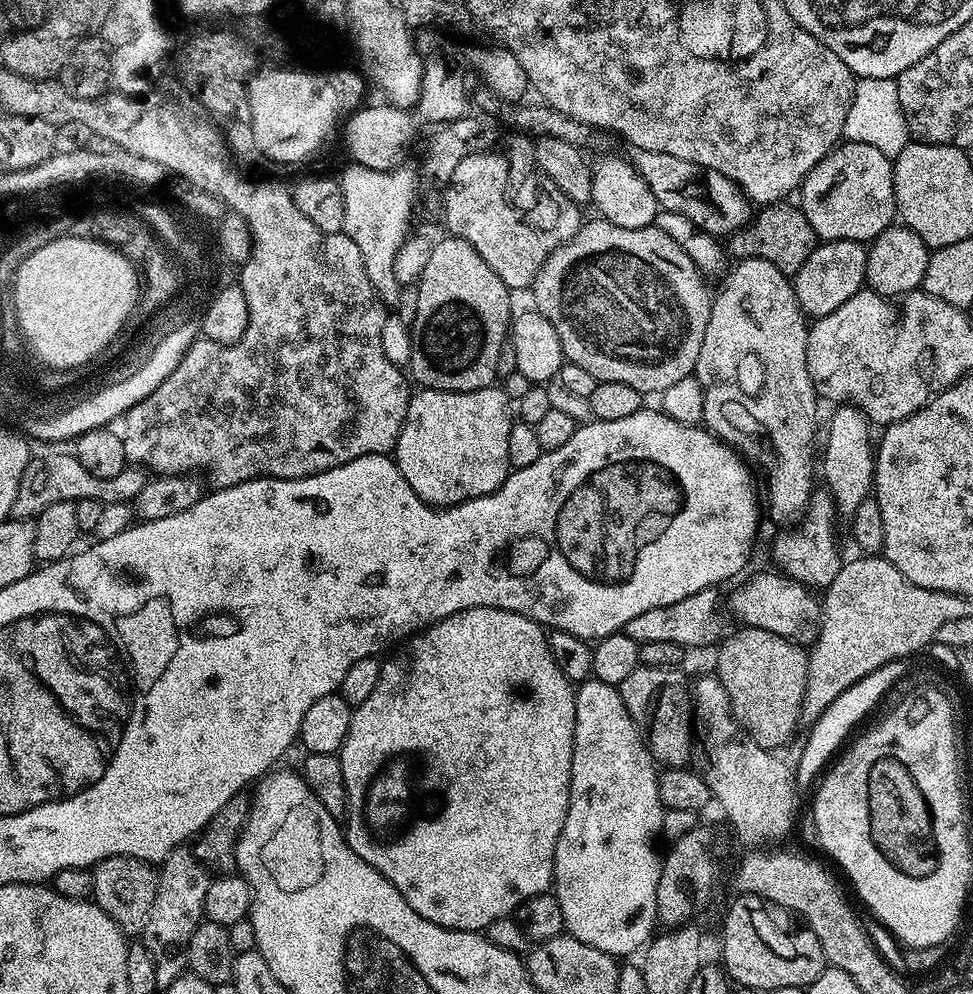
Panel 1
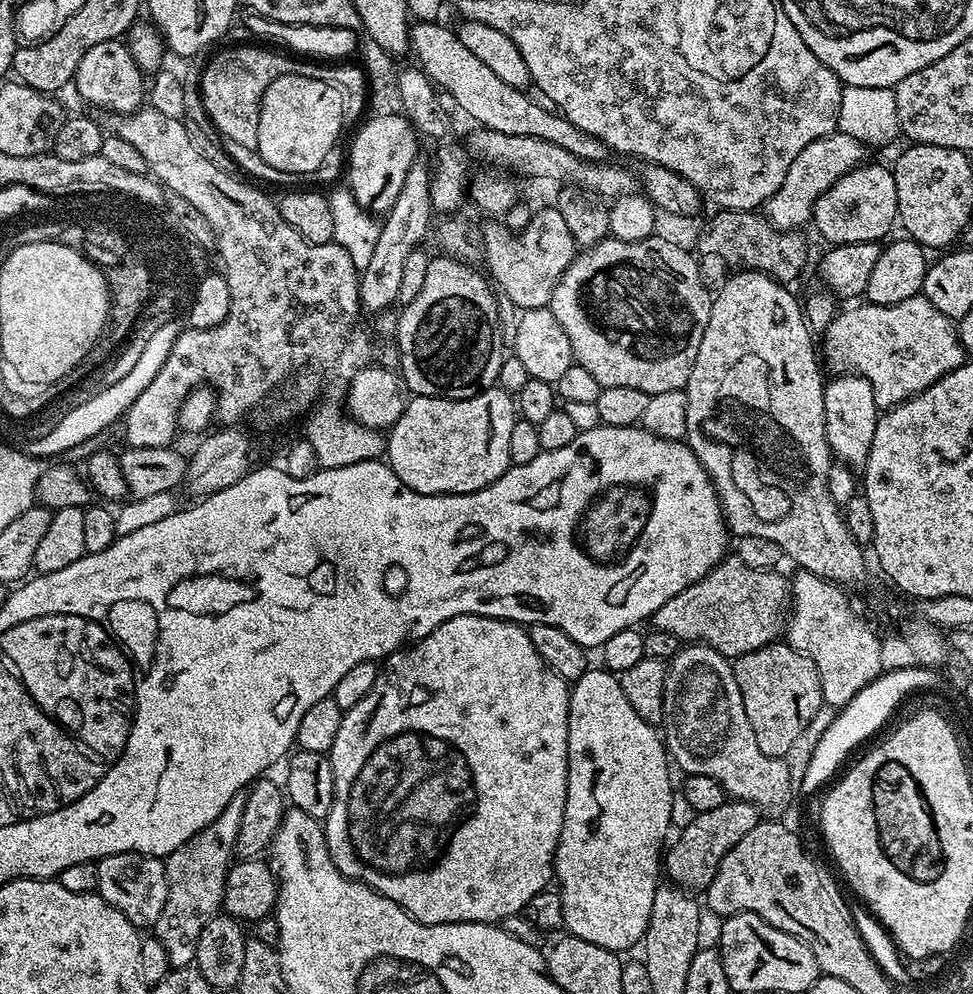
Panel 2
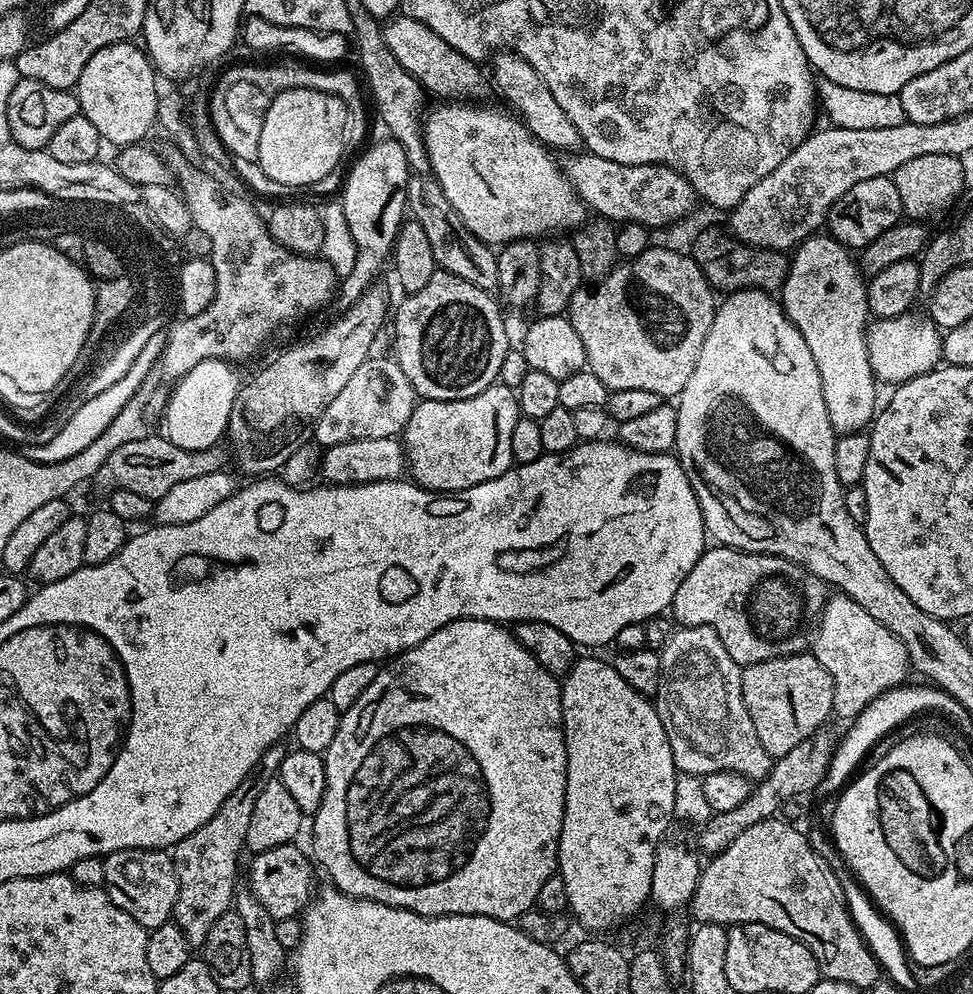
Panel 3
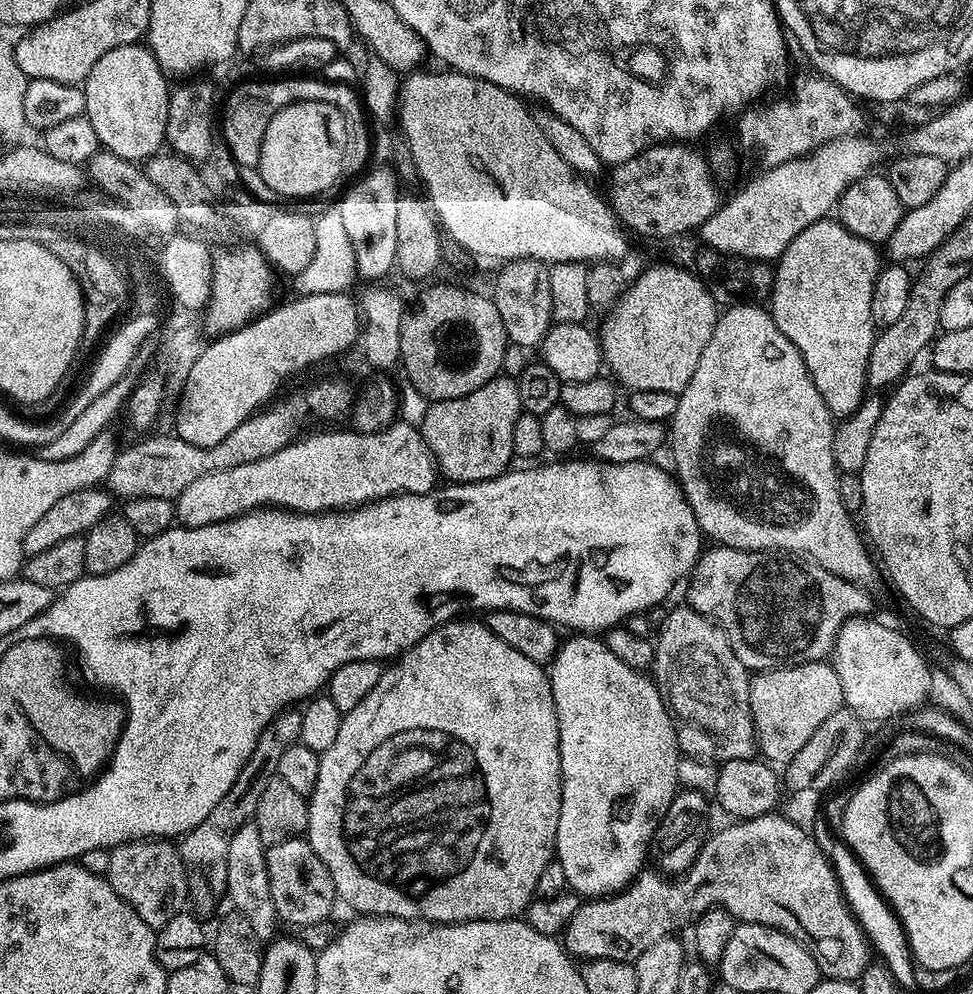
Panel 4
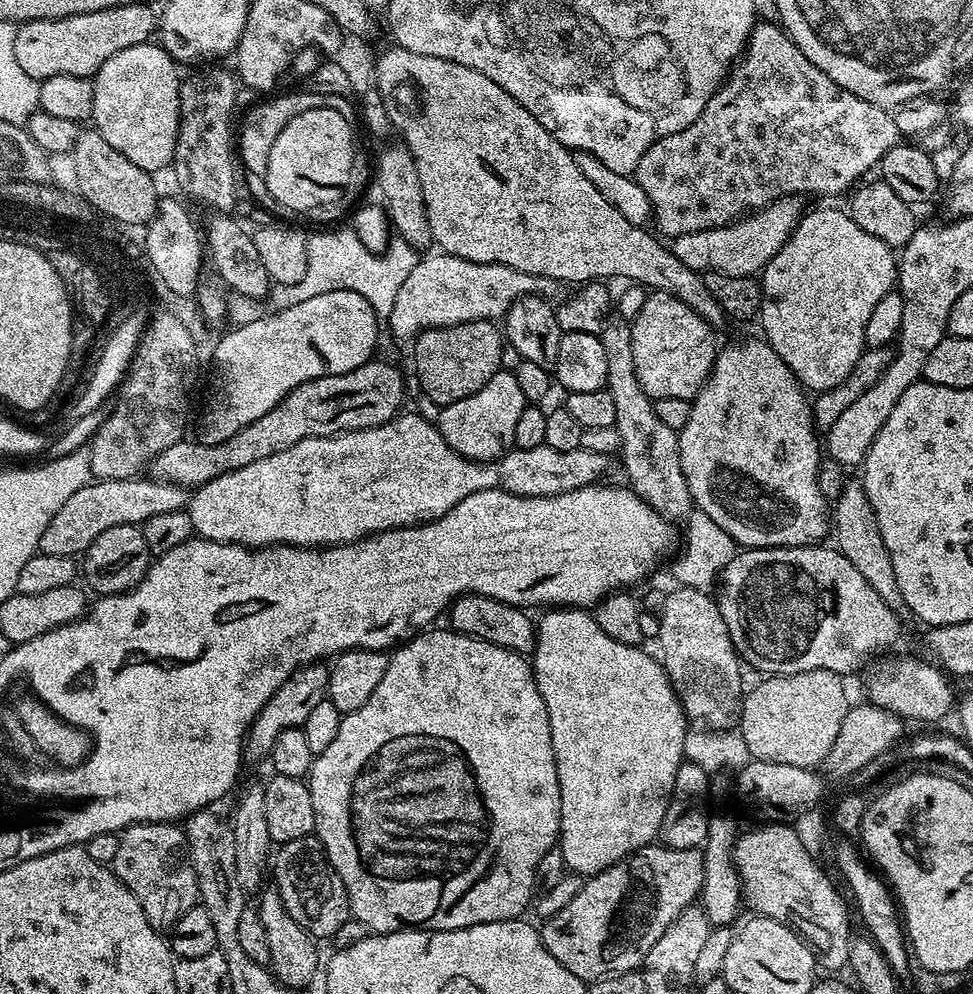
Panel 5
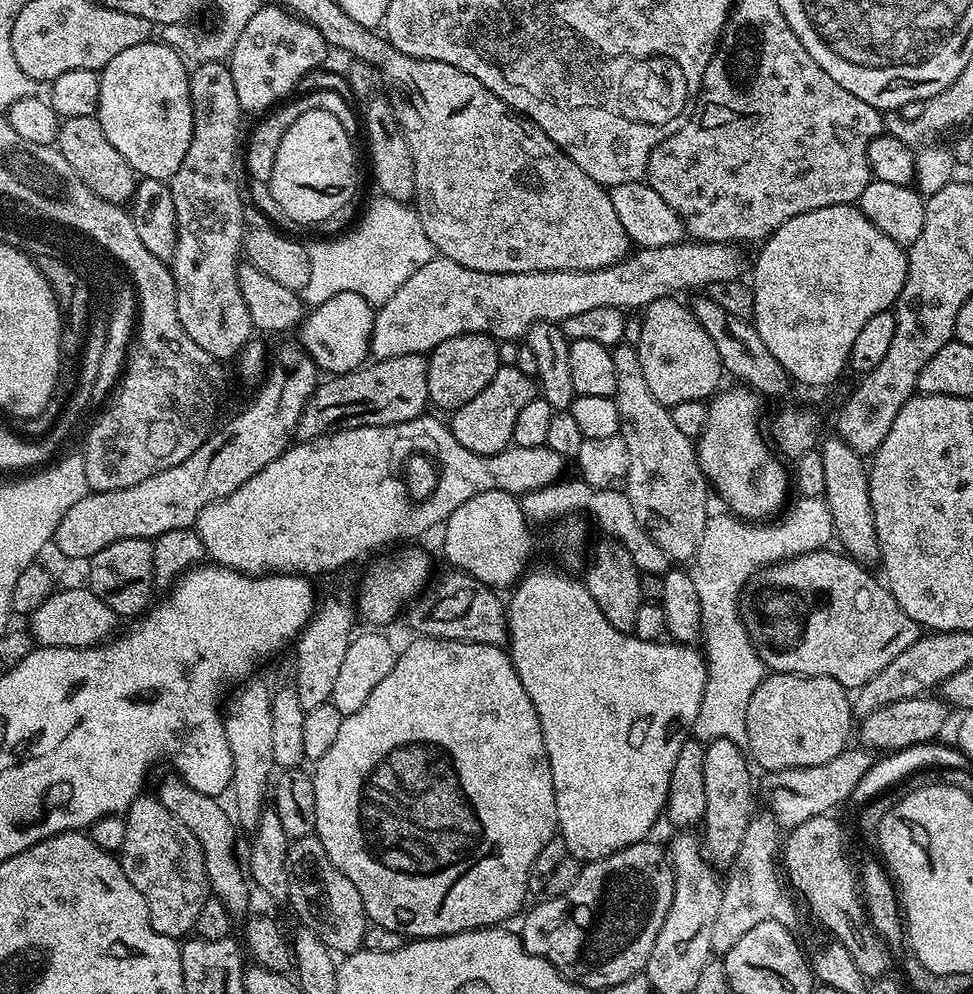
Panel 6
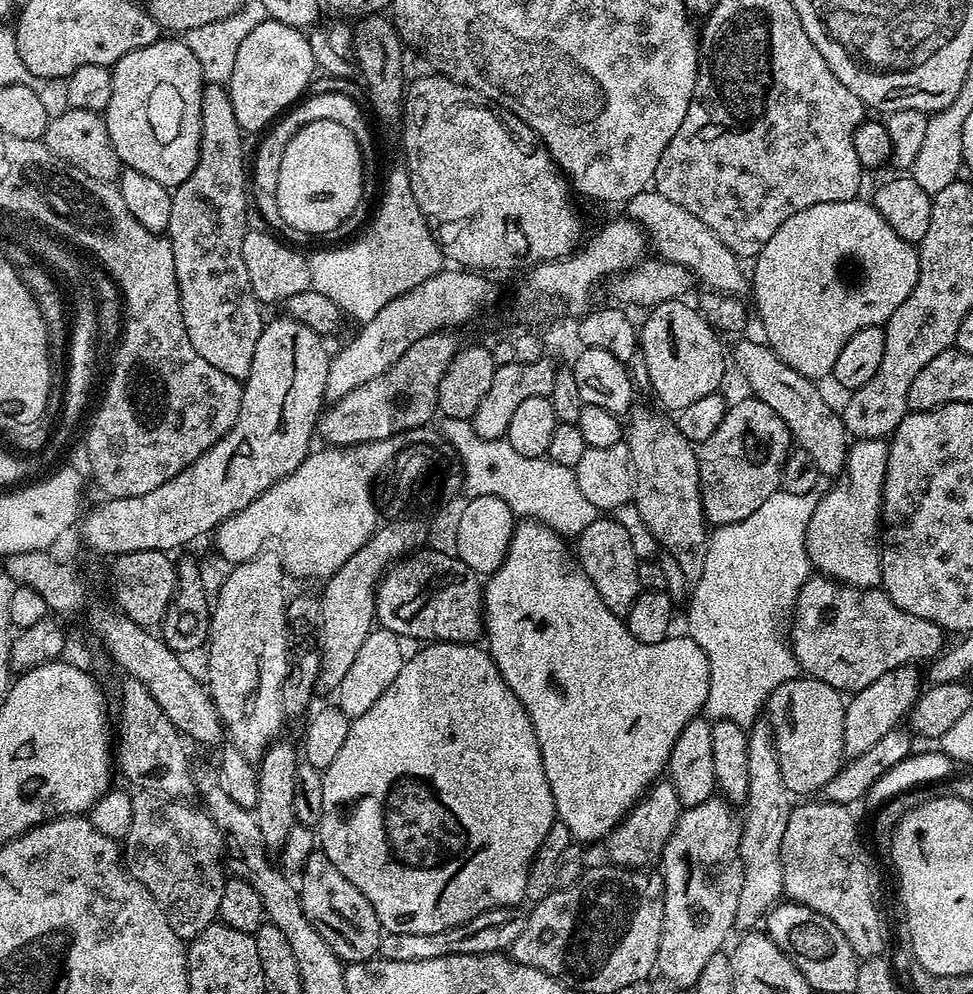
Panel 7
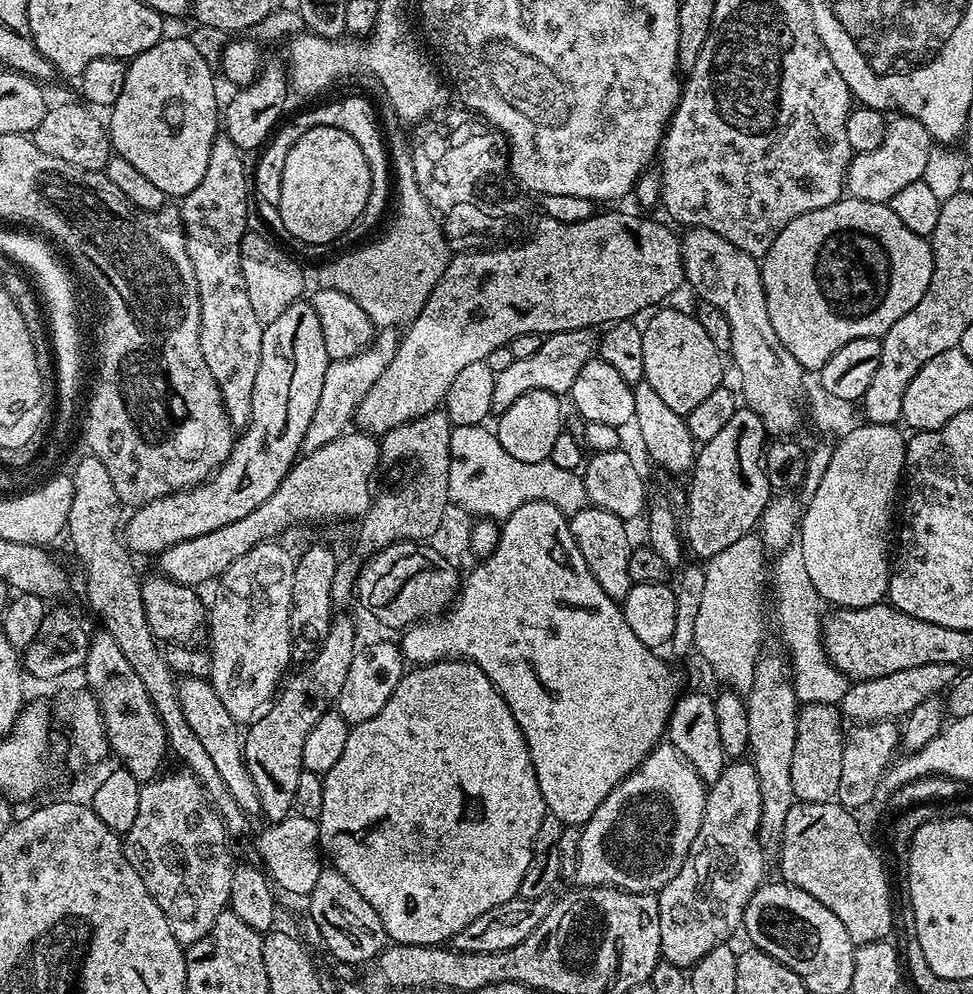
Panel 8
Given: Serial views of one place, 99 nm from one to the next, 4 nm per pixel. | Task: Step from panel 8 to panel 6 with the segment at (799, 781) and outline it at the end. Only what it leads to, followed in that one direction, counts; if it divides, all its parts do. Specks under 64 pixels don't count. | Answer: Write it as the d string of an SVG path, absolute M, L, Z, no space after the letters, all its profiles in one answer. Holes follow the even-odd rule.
M765 675L746 710L746 752L751 763L765 773L822 766L849 747L851 732L853 735L854 704L849 689L825 676Z

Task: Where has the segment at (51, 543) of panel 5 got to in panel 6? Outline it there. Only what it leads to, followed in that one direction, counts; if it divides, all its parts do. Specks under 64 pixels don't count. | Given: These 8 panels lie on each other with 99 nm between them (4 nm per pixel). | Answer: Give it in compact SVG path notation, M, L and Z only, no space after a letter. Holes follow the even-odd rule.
M299 343L282 345L273 356L271 353L270 367L259 381L256 397L229 424L221 423L186 462L178 462L178 466L170 466L170 470L162 470L146 478L146 482L138 482L138 486L109 492L89 491L87 496L78 498L78 502L62 514L62 522L58 522L54 548L56 544L62 555L84 562L98 554L98 550L110 546L110 542L122 538L153 541L166 534L166 530L192 528L207 504L238 490L242 482L254 478L258 470L289 448L298 418L317 383L316 364Z

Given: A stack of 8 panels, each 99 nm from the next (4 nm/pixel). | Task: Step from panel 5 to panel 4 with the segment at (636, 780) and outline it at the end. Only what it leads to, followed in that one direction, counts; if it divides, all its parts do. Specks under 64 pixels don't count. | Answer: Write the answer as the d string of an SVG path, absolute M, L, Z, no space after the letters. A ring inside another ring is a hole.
M572 634L569 637L569 640L567 637L561 643L559 650L556 651L556 658L550 665L550 679L556 717L558 718L558 734L560 735L560 773L562 774L562 810L558 814L558 834L556 835L554 860L555 863L562 866L562 870L566 870L566 882L575 895L581 898L603 898L615 896L617 892L624 891L640 875L649 859L652 836L656 832L658 822L662 822L670 802L678 791L676 728L665 699L660 696L656 685L644 672L636 672L633 668L626 666L624 662L619 661L614 654L610 654L603 639L597 638L595 635Z

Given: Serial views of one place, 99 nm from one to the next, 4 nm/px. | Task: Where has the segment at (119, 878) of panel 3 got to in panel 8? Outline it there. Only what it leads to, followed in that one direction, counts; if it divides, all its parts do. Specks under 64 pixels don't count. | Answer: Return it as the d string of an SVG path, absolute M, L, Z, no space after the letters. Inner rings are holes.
M187 770L179 771L173 776L161 775L141 787L134 826L123 833L122 839L130 866L138 870L138 878L146 882L146 890L150 890L154 902L162 906L162 914L166 914L166 922L170 922L174 938L178 938L181 946L187 946L198 942L198 938L208 933L218 914L228 908L234 859L232 860L232 848L228 845L230 835L223 818L213 807L198 778Z

